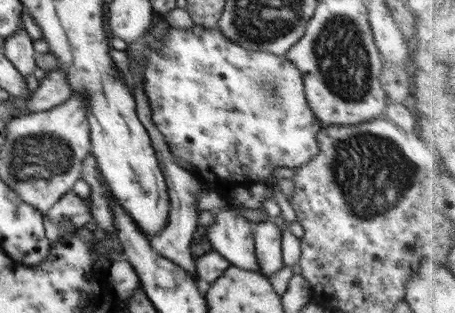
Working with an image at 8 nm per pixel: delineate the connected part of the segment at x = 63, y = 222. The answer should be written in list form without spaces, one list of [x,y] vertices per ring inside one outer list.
[[[67,192],[46,214],[54,225],[62,228],[69,227],[71,230],[82,228],[86,223],[94,221],[91,213],[91,200],[82,198],[75,192]]]

